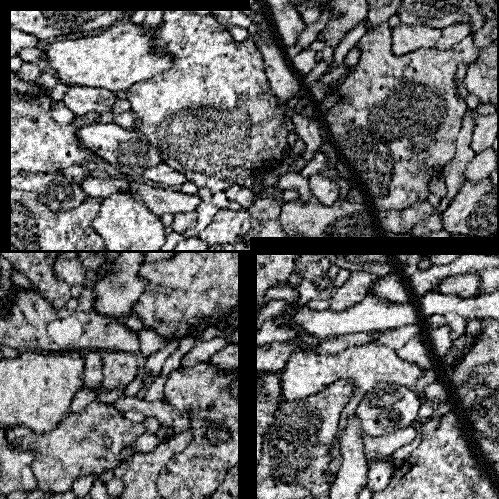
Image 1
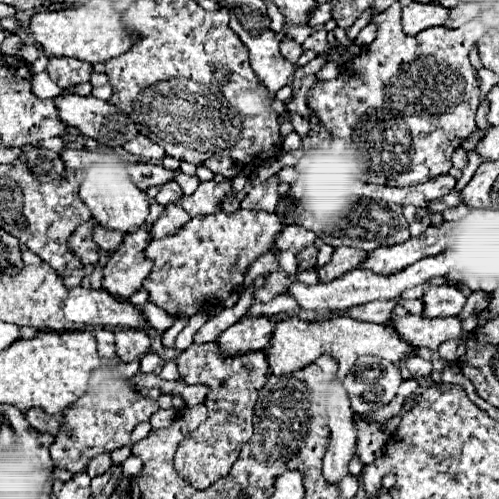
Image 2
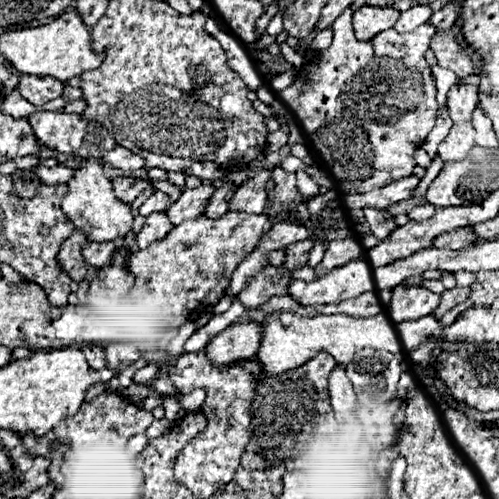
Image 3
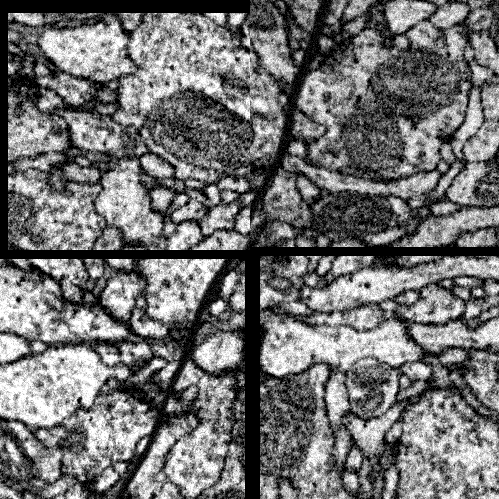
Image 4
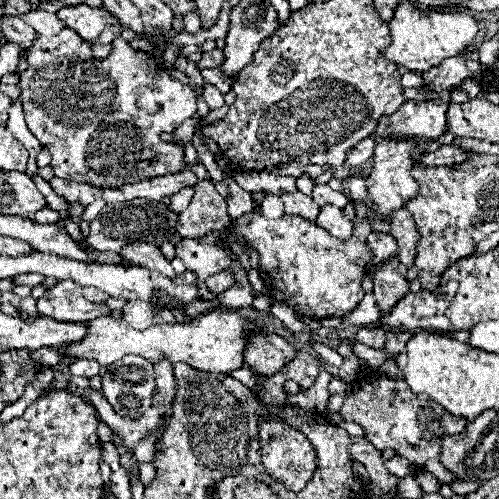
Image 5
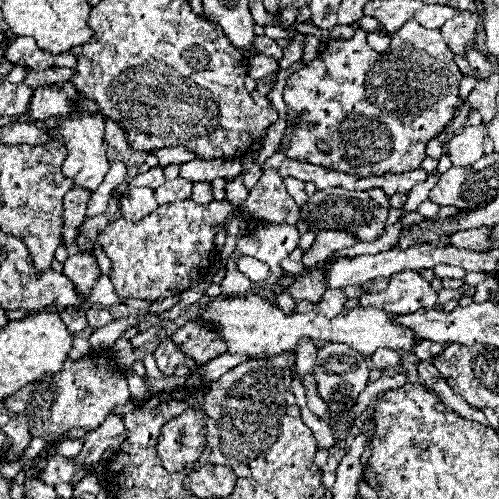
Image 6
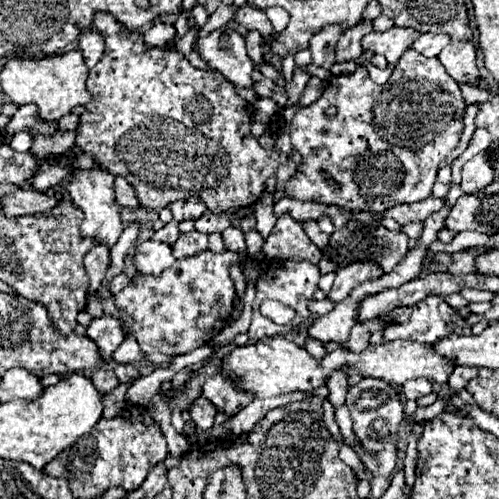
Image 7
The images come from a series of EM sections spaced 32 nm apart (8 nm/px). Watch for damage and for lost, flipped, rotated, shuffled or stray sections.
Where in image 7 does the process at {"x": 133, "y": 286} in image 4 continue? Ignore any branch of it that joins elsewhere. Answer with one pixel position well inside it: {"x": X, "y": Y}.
{"x": 108, "y": 333}

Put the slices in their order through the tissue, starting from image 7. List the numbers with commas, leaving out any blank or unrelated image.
7, 6, 5, 4, 3, 2, 1

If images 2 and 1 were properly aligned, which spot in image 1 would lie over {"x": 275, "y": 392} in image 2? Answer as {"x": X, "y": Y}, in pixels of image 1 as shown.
{"x": 284, "y": 418}

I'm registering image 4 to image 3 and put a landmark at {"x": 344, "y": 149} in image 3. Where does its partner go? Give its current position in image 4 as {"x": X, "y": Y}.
{"x": 375, "y": 135}

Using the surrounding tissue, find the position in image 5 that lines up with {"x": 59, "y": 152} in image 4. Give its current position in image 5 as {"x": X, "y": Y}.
{"x": 454, "y": 137}

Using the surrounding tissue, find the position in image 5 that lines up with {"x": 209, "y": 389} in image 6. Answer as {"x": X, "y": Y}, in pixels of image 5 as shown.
{"x": 261, "y": 404}

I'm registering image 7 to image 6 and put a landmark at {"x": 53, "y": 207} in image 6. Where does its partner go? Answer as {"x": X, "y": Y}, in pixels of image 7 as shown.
{"x": 73, "y": 270}

